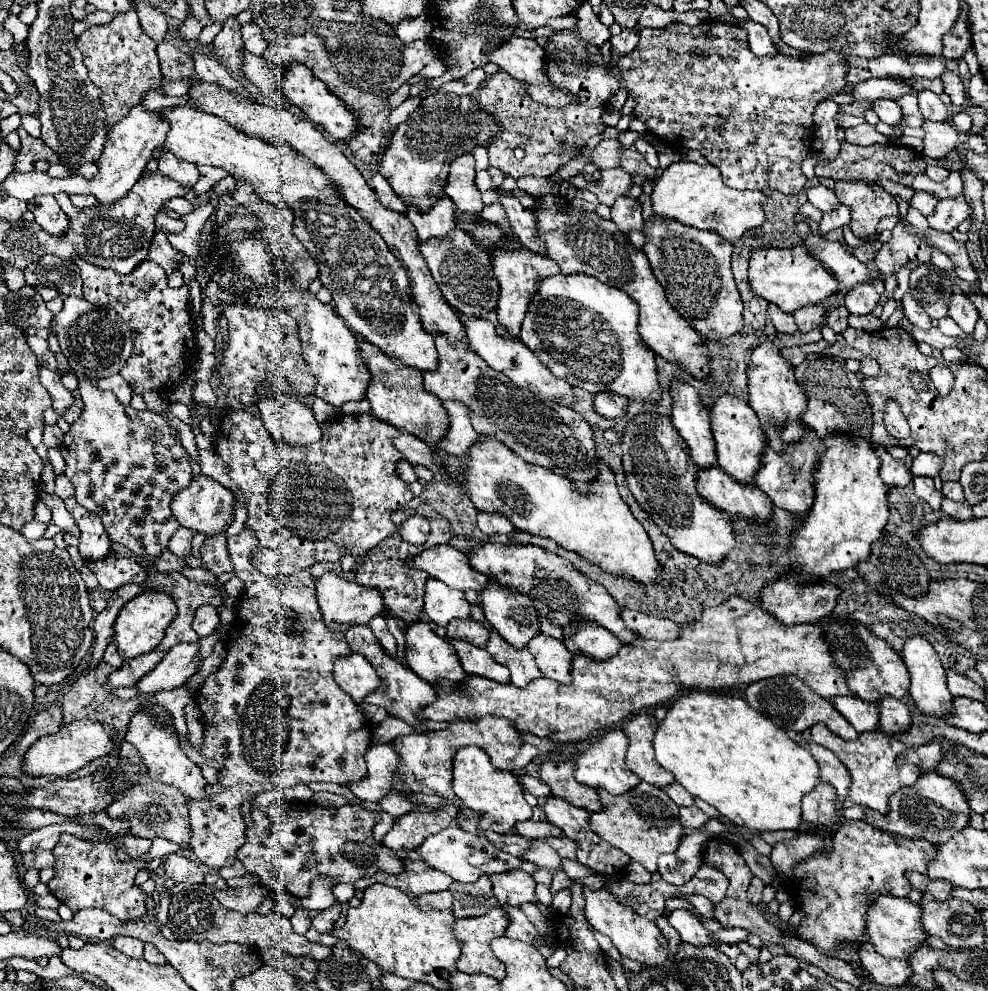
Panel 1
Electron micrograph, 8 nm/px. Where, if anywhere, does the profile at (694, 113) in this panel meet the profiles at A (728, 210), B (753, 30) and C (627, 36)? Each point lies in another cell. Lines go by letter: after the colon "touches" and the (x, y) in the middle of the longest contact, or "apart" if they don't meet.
A: touches (731, 187)
B: touches (754, 53)
C: touches (633, 49)

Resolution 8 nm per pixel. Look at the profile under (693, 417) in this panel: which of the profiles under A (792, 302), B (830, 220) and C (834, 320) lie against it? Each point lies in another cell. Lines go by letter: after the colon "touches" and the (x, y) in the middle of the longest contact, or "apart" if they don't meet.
A: apart
B: apart
C: apart

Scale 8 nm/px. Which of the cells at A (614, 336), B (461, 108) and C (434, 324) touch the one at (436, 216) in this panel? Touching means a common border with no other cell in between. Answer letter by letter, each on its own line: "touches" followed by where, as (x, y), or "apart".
A: apart
B: touches (428, 208)
C: touches (412, 225)

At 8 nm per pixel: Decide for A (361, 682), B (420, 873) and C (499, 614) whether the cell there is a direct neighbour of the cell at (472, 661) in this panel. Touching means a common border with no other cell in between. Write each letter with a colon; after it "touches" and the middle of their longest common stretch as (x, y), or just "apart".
A: apart
B: apart
C: apart

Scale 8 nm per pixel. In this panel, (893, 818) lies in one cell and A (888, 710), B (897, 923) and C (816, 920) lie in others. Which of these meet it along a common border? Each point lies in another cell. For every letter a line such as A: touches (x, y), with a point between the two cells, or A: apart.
A: apart
B: apart
C: touches (898, 836)

